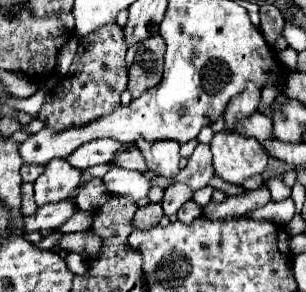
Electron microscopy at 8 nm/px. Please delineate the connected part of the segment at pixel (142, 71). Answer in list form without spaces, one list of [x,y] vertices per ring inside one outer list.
[[[157,34],[149,40],[139,44],[135,62],[129,68],[129,86],[133,98],[141,96],[145,90],[159,84],[163,76],[163,54],[165,54],[165,40]]]

